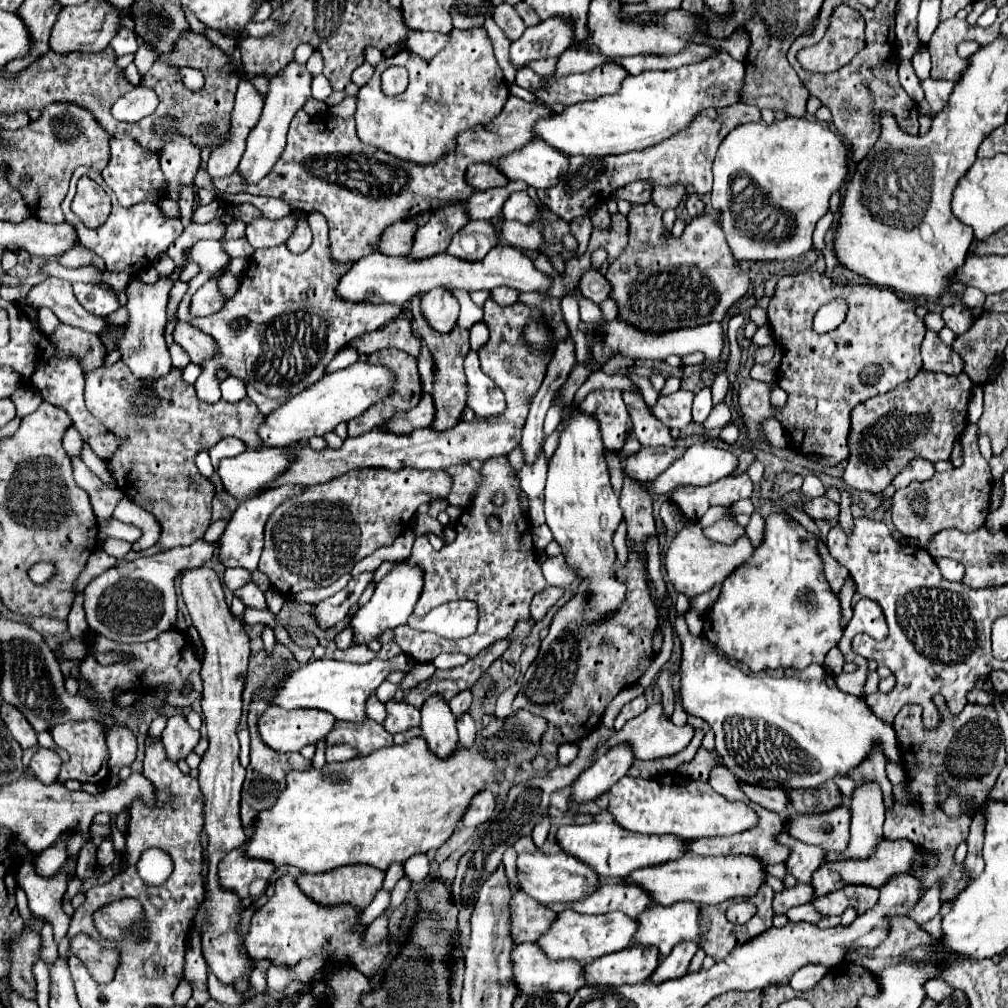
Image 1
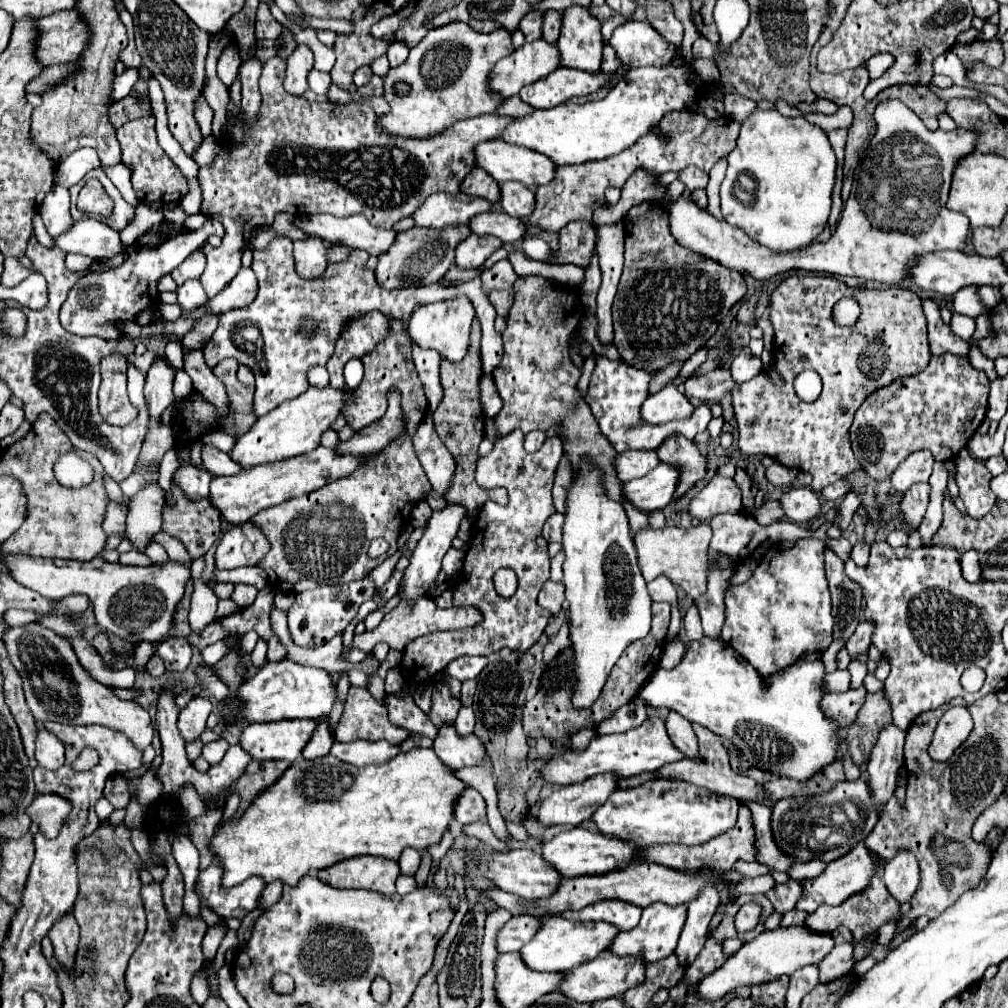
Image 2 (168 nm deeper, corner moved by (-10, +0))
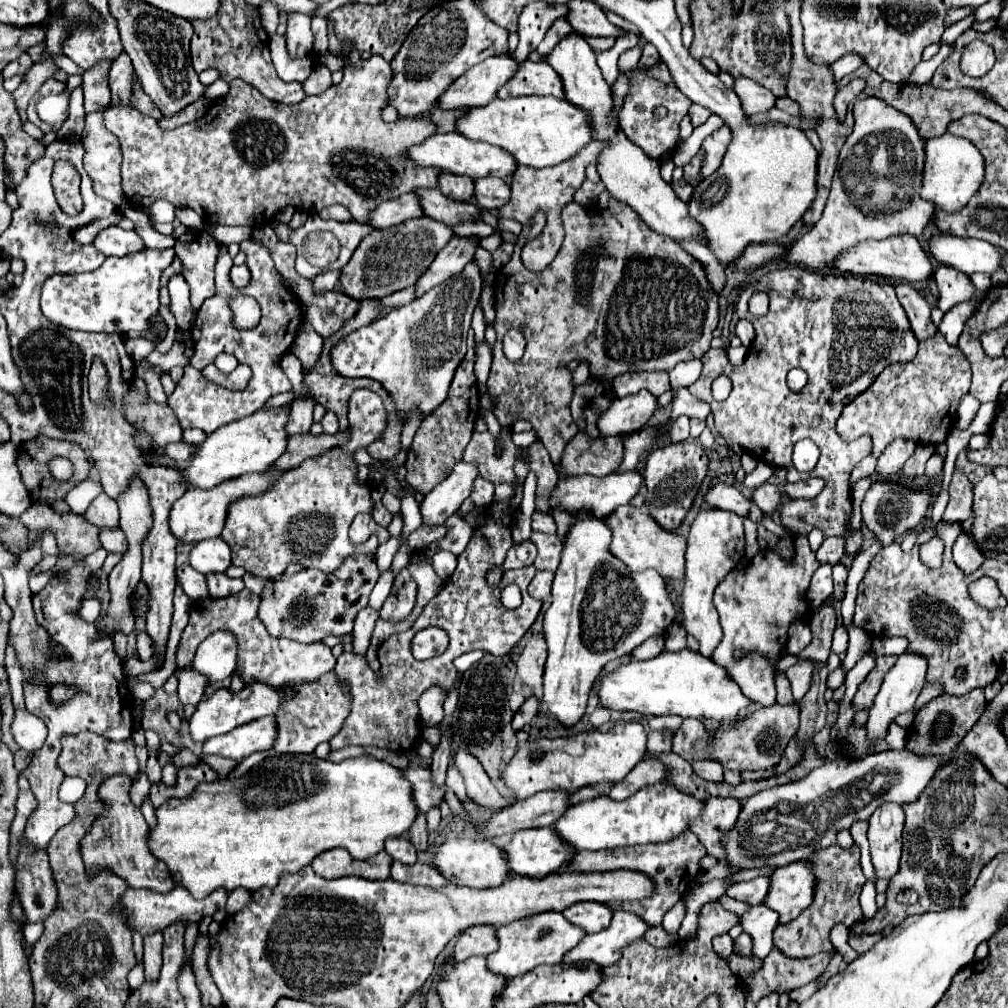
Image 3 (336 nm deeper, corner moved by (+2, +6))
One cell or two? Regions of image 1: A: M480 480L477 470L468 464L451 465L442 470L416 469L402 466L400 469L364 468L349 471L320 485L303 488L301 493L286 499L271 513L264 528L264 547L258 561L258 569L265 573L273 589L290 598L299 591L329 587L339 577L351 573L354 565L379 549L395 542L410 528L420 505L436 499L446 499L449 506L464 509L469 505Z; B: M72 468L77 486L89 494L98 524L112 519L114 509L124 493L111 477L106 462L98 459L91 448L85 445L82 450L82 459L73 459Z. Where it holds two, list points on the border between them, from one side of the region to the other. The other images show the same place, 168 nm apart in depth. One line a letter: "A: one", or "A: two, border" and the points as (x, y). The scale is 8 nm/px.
A: two, border (442, 469), (450, 478), (450, 489), (446, 498)
B: two, border (82, 459), (88, 468), (105, 484), (114, 489), (119, 489)

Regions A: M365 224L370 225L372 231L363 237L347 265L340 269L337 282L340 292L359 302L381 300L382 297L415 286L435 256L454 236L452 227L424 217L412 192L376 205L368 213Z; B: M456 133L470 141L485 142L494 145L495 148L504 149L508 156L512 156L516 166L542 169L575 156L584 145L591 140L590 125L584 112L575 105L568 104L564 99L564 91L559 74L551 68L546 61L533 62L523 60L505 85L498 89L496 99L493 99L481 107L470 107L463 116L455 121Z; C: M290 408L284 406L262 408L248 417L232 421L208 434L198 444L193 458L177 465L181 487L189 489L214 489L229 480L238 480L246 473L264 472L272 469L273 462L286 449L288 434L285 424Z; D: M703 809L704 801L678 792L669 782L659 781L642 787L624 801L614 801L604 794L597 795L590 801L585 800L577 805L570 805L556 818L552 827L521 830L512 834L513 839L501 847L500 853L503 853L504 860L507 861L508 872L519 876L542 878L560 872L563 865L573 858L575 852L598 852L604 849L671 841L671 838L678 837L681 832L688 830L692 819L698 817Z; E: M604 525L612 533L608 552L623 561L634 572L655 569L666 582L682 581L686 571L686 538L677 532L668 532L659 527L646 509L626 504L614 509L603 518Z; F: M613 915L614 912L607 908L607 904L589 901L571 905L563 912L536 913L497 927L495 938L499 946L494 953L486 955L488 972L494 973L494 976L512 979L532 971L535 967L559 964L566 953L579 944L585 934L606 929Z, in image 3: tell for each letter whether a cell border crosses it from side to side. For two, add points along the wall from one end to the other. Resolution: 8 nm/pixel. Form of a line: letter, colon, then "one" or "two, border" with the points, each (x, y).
A: two, border (423, 217), (409, 218), (387, 228), (374, 228), (372, 230)
B: two, border (496, 98), (517, 95), (551, 95), (563, 98)
C: one
D: two, border (552, 827), (551, 829), (555, 835), (566, 846), (572, 847), (576, 851)
E: one
F: two, border (562, 912), (572, 924), (578, 926), (585, 933)

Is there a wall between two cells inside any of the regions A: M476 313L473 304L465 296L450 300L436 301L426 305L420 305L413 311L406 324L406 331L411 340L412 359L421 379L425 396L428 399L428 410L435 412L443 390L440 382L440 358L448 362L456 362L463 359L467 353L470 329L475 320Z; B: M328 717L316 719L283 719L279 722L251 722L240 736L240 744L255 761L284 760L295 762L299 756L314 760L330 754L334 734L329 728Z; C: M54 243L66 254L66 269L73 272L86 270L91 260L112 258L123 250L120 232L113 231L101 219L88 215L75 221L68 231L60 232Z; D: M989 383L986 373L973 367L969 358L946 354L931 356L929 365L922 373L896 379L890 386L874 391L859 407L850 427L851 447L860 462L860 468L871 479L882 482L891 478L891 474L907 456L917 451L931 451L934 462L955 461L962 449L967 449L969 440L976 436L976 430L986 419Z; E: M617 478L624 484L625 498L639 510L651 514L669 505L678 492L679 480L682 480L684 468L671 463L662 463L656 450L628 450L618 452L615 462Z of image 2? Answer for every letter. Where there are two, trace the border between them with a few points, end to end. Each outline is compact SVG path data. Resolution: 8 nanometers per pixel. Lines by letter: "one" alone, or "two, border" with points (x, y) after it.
A: two, border (411, 340), (423, 347), (433, 348), (441, 356)
B: two, border (318, 720), (312, 735), (302, 748), (302, 755)
C: two, border (66, 254), (85, 254), (91, 259)
D: one
E: two, border (661, 463), (647, 474), (639, 478), (632, 478), (624, 484)

